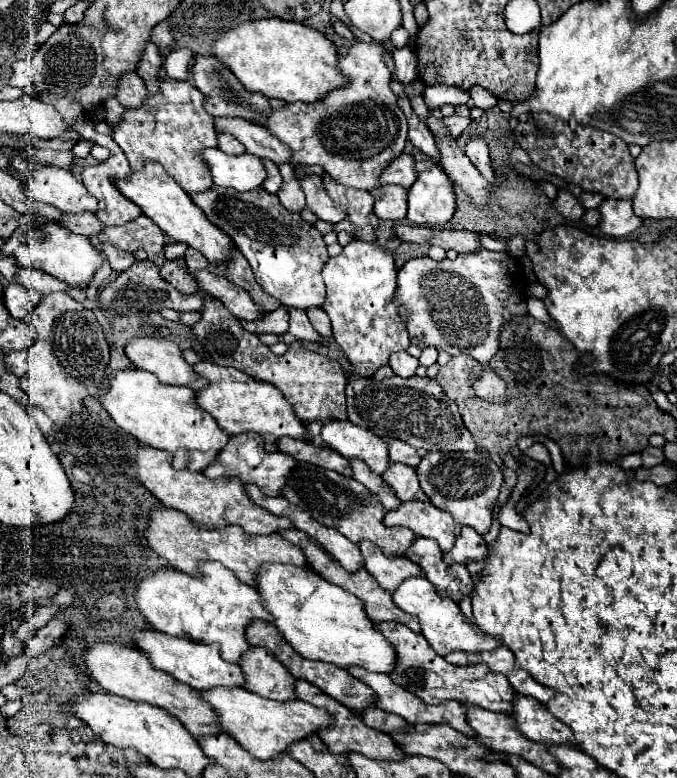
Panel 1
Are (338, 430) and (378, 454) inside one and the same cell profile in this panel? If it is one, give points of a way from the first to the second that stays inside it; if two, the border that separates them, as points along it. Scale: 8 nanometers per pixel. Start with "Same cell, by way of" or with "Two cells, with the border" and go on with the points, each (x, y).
Same cell, by way of (344, 444), (365, 446)

